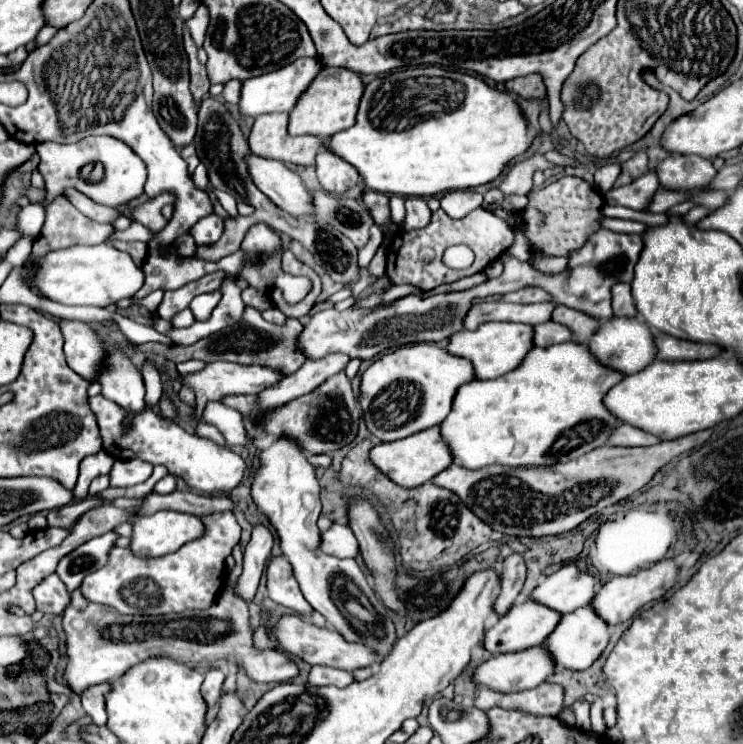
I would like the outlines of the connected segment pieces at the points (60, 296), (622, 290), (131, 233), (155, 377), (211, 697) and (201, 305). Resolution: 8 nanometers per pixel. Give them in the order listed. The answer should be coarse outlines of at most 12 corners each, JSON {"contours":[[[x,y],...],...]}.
{"contours":[[[112,244],[36,260],[34,286],[68,306],[134,296],[144,274]],[[631,284],[612,286],[614,316],[634,318]],[[132,221],[125,231],[116,231],[110,242],[141,241],[148,243],[156,236],[139,222]],[[151,361],[142,368],[146,405],[155,406],[162,394],[159,372]],[[210,669],[202,684],[202,696],[208,708],[218,702],[224,674]],[[222,294],[196,296],[190,304],[196,320],[208,320]]]}

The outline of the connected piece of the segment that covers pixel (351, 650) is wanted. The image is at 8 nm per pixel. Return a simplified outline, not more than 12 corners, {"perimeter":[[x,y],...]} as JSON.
{"perimeter":[[284,614],[278,648],[308,664],[356,670],[378,662],[336,630]]}

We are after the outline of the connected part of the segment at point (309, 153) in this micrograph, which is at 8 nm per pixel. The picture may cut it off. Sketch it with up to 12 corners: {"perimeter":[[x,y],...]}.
{"perimeter":[[262,114],[248,136],[262,158],[314,164],[316,136],[292,138],[288,114]]}

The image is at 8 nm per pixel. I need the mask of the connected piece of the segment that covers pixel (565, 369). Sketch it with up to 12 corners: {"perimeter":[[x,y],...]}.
{"perimeter":[[584,344],[462,384],[440,434],[468,470],[606,444],[622,376]]}

